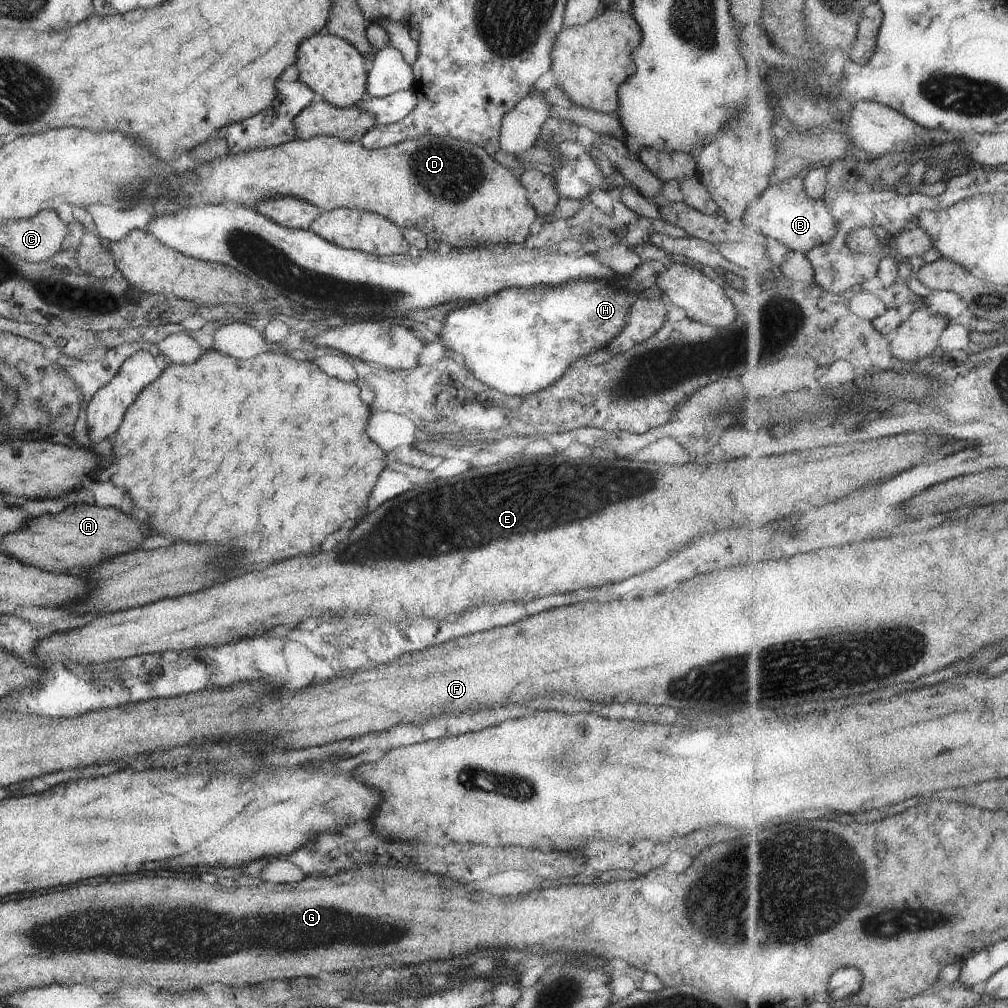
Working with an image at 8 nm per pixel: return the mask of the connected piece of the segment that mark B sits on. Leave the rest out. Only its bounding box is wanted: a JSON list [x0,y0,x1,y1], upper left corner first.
[739,177,838,253]

